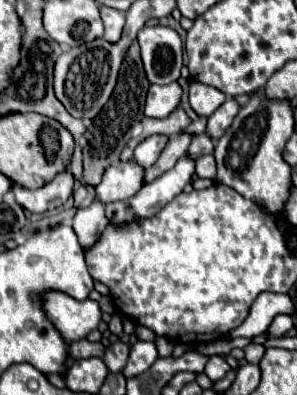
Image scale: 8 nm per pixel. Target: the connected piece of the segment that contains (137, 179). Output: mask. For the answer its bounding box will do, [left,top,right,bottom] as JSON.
[95,160,145,204]

